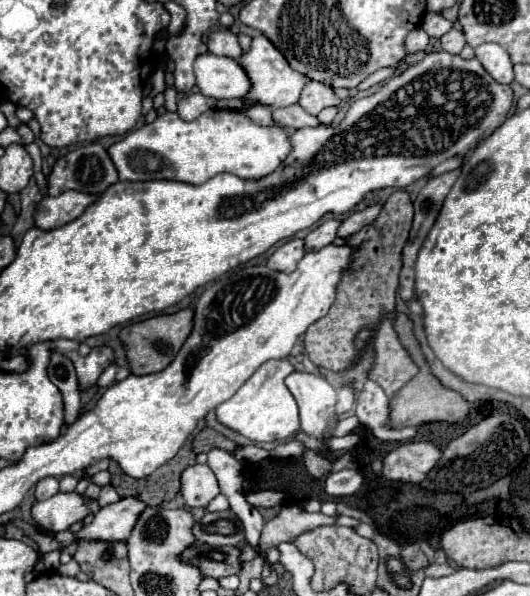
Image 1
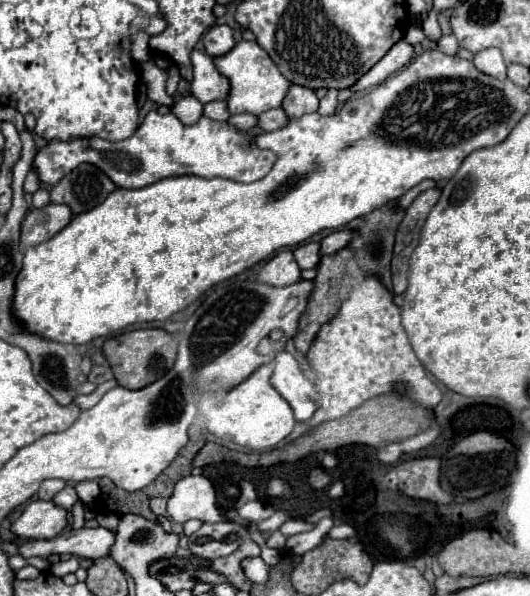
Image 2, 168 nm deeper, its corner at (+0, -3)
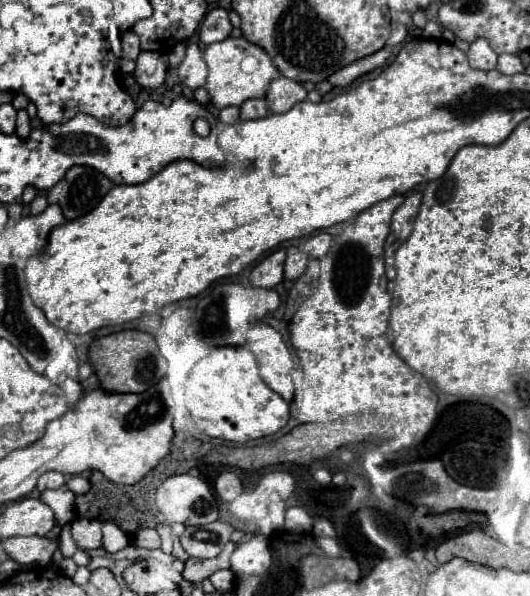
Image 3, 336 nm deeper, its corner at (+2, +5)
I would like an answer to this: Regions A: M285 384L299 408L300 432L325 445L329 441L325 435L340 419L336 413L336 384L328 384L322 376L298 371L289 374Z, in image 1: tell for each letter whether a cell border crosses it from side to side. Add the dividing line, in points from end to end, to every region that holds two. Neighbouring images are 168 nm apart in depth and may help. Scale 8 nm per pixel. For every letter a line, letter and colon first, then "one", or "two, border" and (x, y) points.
A: one

